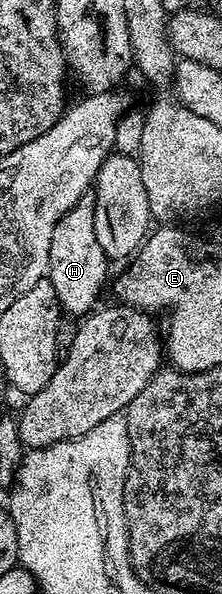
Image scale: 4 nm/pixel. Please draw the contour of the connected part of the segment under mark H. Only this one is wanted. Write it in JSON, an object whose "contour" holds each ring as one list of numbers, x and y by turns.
{"contour":[[93,196,81,197,56,223,56,231,52,231,48,263,50,264,48,279,56,289,56,299,63,314,70,316,71,313,75,319,87,316,99,304,98,296,102,293,106,272,112,265,111,258,106,255,106,249,100,247,94,218]]}

